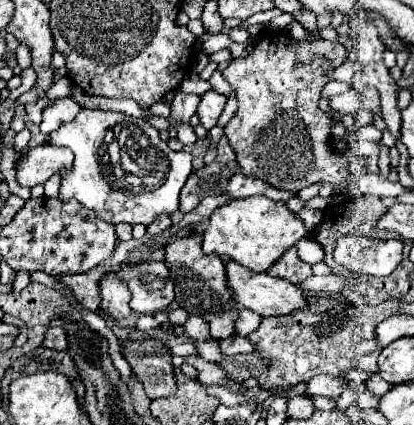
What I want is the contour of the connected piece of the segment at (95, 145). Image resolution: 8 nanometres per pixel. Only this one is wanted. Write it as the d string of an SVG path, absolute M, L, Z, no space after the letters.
M81 109L81 113L73 121L63 123L57 131L51 133L51 143L57 147L67 147L75 155L73 167L61 173L63 181L61 181L59 199L63 201L77 199L87 209L95 211L97 217L113 225L117 223L149 225L161 213L169 215L175 213L179 209L179 191L183 189L185 181L193 171L191 153L169 149L169 145L159 137L159 131L155 127L151 127L145 119L135 119L125 113Z

